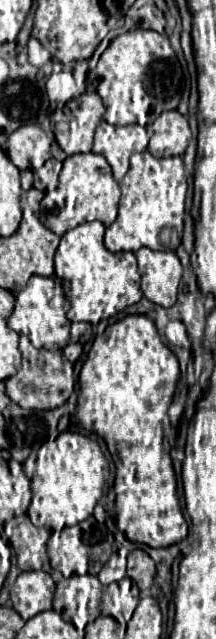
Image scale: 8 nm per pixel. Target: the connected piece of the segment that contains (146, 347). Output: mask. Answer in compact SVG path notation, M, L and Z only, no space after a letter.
M131 314L107 326L103 336L95 338L93 348L89 350L79 374L77 418L85 430L95 432L107 442L107 449L111 452L117 468L113 484L117 504L117 528L131 542L147 544L151 548L167 548L187 536L187 522L179 504L177 480L163 434L163 422L167 422L167 408L173 400L177 380L179 362L175 354L161 342L153 320L145 314Z

